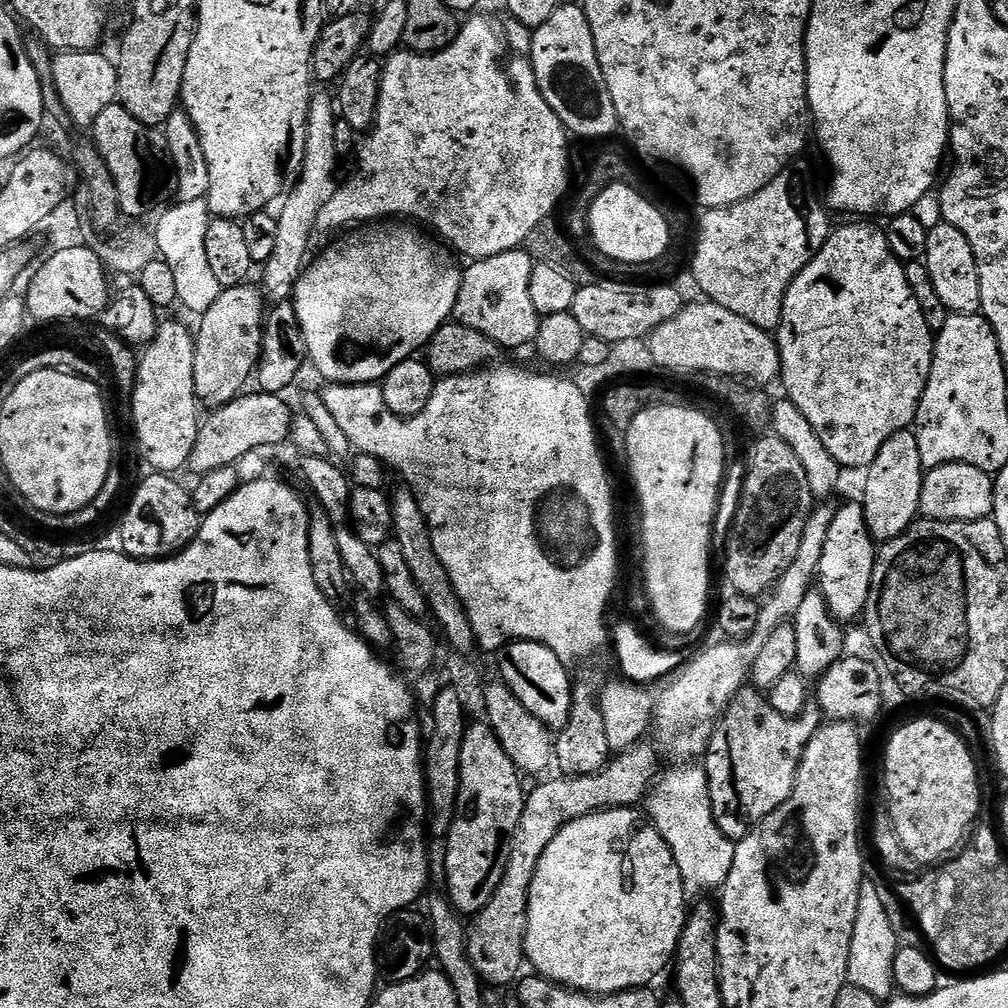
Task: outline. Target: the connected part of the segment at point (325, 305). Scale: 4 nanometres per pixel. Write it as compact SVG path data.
M376 222L341 235L336 238L341 240L334 241L320 260L313 259L305 267L296 283L290 303L296 307L311 367L312 364L316 367L324 382L375 384L383 381L394 366L413 359L419 348L421 351L428 345L432 335L449 323L455 313L462 275L461 265L456 265L457 257L431 235L407 226L412 227L404 222Z

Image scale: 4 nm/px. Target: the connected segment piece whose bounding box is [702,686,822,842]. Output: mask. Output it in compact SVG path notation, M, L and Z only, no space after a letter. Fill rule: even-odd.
M752 686L745 687L729 702L702 760L708 774L714 822L726 838L743 840L790 798L802 754L821 726L819 707L809 706L795 718L783 716Z

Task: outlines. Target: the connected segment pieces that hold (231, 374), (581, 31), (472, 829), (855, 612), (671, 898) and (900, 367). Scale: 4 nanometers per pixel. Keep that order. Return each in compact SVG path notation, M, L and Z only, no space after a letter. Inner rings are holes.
M245 282L236 288L223 289L218 302L199 317L200 329L197 327L194 332L194 386L197 401L208 410L224 408L243 393L260 363L266 300L259 287L250 285Z
M561 3L554 14L550 14L550 18L546 18L546 22L533 31L530 59L542 98L546 98L550 110L558 114L573 137L600 140L603 136L618 132L620 119L614 110L614 102L598 62L598 50L594 46L590 22L579 3Z
M487 722L469 723L462 742L456 817L449 828L446 837L448 849L444 852L444 880L448 883L446 897L461 917L477 916L488 905L490 898L494 898L494 890L498 890L498 882L502 882L502 874L506 874L506 862L510 858L510 842L514 838L514 830L518 830L518 818L522 818L526 799L526 788L520 785L520 779L522 779L521 773L514 766L510 754L502 750L491 726Z
M863 503L839 505L834 514L834 522L830 522L830 530L826 533L826 546L822 546L822 562L818 573L818 591L826 598L826 606L837 620L847 622L855 616L856 619L863 617L870 598L870 582L874 578L877 551L877 541L873 540L866 526Z
M635 807L631 808L606 808L602 812L591 812L558 830L554 834L554 842L546 846L542 858L538 858L538 866L534 870L534 878L530 882L528 895L528 917L526 918L526 938L524 939L524 955L529 965L533 964L535 971L555 984L564 984L579 992L590 992L593 996L605 996L621 992L627 988L642 988L653 983L652 979L673 963L676 947L684 929L684 921L690 911L686 903L682 874L678 870L678 862L674 862L674 854L670 854L670 846L658 834L647 815L636 813Z
M852 222L845 228L840 228L832 237L820 245L819 252L813 255L812 260L792 280L784 295L784 309L778 329L778 347L780 349L780 374L779 383L784 383L783 395L806 417L806 422L814 426L814 434L822 438L822 446L830 450L830 455L840 463L841 469L860 468L866 470L878 458L878 450L886 446L886 438L903 432L913 427L916 419L916 411L920 405L922 394L926 390L926 382L930 378L930 366L932 365L932 350L934 347L934 333L926 324L922 306L915 297L914 290L907 282L905 265L890 250L887 231L883 227L875 228L872 222Z

